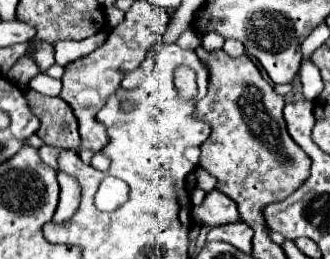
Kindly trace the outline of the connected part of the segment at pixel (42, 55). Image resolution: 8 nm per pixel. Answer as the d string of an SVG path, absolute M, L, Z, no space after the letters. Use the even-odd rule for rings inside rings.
M35 43L33 45L33 51L35 51L35 61L41 69L47 69L55 63L55 57L53 57L53 49L49 49L49 45L41 45L41 43Z

